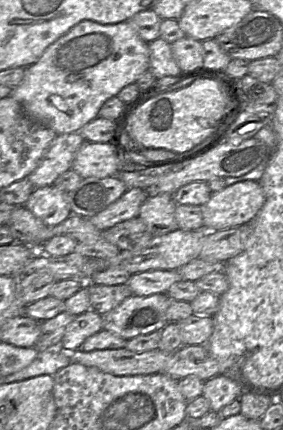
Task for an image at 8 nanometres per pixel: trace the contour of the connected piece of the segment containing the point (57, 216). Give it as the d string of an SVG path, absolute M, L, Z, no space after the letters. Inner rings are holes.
M54 185L35 188L25 206L46 226L56 226L72 214L67 192Z

